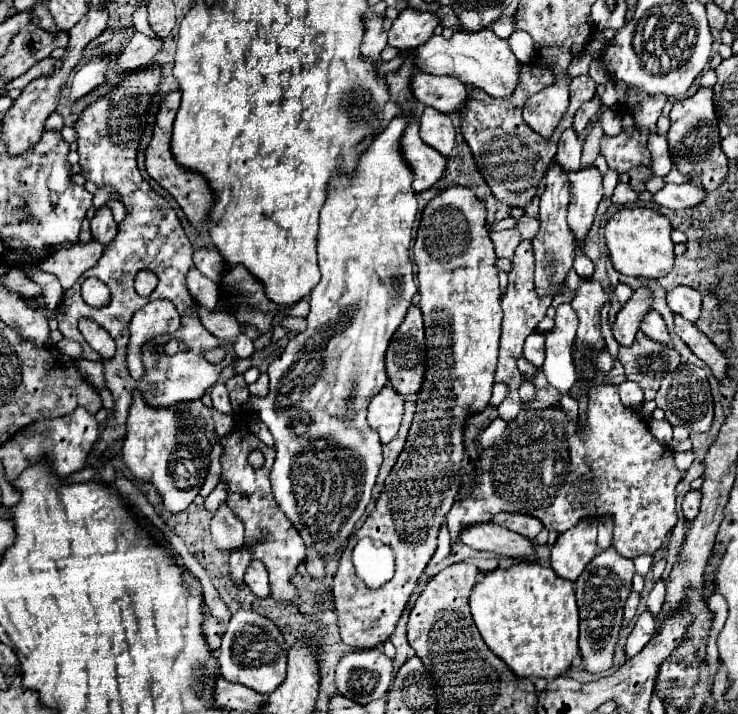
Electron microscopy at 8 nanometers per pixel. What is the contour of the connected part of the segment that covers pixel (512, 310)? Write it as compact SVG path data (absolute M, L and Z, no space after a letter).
M523 240L513 256L513 266L509 272L509 288L507 294L501 298L501 308L503 308L503 330L501 330L501 342L499 342L499 364L497 364L497 374L495 374L495 382L503 382L509 386L509 394L507 398L499 404L499 416L507 422L513 420L513 416L517 416L517 412L521 410L521 398L517 394L523 376L517 370L517 358L523 356L523 342L529 334L535 332L537 324L545 318L545 310L551 306L551 296L537 296L535 292L535 284L533 284L533 246L531 242Z

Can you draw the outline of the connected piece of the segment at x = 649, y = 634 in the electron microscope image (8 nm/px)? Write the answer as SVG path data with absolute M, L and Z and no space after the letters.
M645 610L643 614L639 614L637 624L635 624L631 636L627 638L627 644L625 644L627 656L633 658L635 654L639 654L647 646L647 642L653 638L653 632L655 632L655 618L651 616L649 610Z

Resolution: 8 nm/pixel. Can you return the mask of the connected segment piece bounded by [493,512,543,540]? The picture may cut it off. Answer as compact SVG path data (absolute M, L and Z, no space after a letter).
M497 514L493 518L493 522L497 524L505 524L505 528L525 536L527 540L533 540L543 528L541 528L541 520L533 520L533 516L517 516L517 514Z

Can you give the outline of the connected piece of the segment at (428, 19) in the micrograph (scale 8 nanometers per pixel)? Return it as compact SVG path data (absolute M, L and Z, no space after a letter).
M405 8L389 30L389 46L405 52L425 44L431 36L439 18L431 12L419 12L415 8Z

